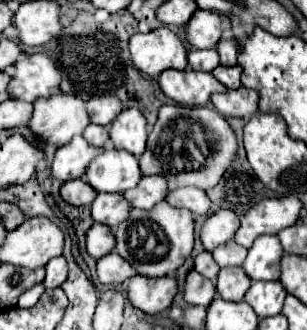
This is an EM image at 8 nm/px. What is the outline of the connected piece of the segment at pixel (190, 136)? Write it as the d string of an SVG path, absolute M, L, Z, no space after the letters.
M162 105L158 113L158 121L148 135L146 151L140 157L140 171L142 175L164 175L168 181L168 189L178 189L178 187L188 187L188 185L198 187L198 189L210 189L220 181L224 171L230 167L234 155L236 155L236 135L220 113L208 107Z

